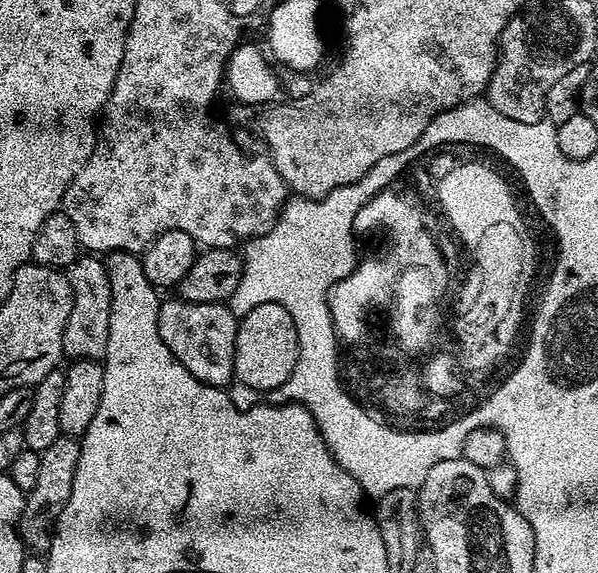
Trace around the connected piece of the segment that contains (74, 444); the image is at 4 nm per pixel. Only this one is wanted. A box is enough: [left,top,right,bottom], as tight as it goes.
[19,436,81,552]

